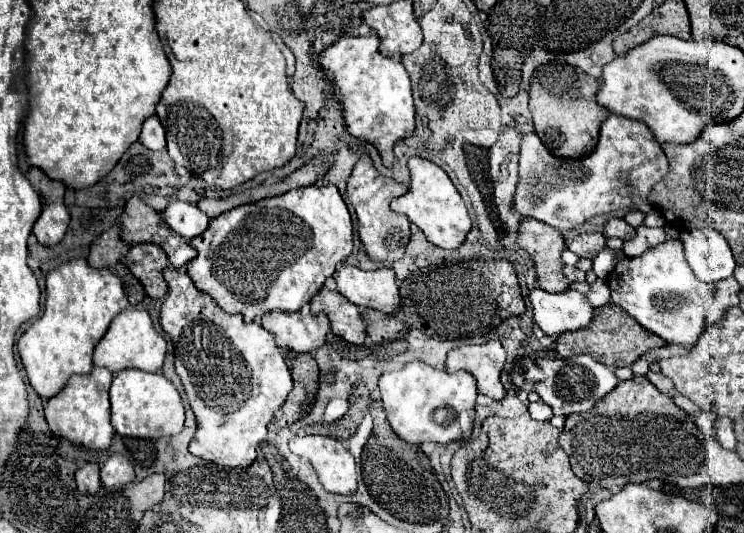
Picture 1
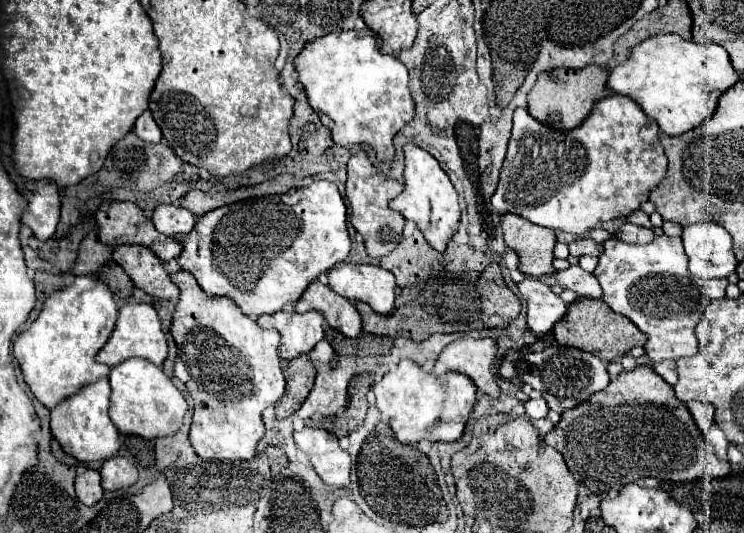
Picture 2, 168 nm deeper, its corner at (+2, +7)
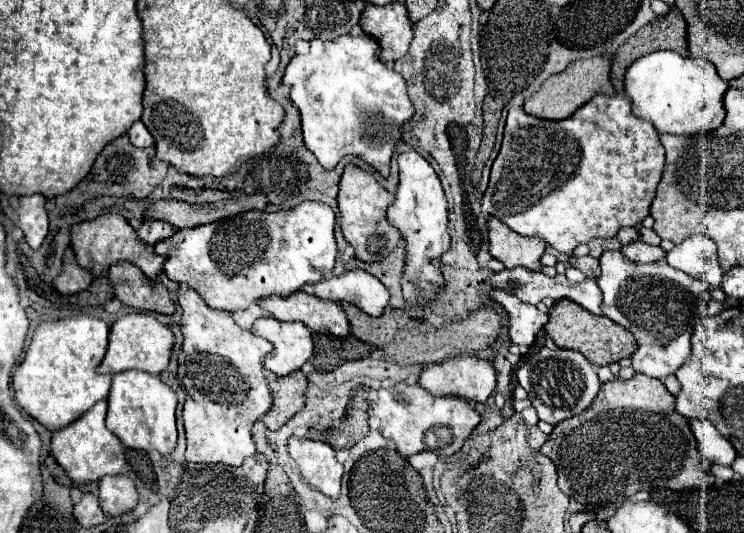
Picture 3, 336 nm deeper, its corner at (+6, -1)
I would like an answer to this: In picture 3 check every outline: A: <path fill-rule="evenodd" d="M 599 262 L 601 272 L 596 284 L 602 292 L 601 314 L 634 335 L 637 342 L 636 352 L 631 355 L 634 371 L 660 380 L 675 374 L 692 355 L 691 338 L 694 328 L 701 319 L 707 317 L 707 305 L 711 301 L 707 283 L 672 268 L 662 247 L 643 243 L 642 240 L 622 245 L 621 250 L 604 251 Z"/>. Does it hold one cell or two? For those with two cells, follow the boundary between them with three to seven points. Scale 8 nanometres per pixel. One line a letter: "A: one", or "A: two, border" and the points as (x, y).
A: two, border (620, 252), (636, 262), (651, 262), (664, 256)

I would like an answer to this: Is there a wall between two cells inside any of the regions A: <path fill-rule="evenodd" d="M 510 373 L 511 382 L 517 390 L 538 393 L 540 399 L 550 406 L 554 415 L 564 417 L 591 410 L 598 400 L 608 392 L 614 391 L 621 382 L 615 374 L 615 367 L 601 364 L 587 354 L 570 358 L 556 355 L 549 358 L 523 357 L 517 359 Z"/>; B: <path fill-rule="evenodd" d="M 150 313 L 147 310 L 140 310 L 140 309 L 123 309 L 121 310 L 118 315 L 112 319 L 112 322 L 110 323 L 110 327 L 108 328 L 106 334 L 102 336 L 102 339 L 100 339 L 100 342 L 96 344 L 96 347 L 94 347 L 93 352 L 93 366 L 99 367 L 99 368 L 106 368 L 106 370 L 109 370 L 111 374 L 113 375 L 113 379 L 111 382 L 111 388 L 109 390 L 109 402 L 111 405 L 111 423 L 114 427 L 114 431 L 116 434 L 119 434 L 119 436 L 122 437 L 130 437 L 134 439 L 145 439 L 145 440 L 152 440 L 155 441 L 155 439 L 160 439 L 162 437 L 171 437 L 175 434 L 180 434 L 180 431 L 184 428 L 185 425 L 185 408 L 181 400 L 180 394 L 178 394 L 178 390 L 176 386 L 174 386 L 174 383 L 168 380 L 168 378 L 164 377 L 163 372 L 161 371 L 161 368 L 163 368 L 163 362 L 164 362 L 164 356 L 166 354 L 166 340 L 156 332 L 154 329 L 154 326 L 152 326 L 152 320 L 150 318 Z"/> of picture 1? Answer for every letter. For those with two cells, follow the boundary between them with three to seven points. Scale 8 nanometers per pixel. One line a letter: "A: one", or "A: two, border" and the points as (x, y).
A: one
B: two, border (160, 371), (150, 372), (137, 368), (126, 368), (117, 371), (113, 375)

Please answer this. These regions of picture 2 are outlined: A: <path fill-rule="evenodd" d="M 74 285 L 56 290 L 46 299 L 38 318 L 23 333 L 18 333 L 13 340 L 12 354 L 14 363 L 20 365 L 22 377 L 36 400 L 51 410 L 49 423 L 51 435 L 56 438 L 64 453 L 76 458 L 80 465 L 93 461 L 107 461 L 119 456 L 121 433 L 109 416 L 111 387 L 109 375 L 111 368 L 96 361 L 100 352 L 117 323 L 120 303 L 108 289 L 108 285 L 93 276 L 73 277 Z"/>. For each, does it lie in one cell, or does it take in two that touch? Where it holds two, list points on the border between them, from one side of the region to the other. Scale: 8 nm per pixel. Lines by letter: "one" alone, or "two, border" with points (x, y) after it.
A: two, border (108, 378), (102, 377), (95, 382), (85, 385), (75, 394), (65, 398), (50, 409)

